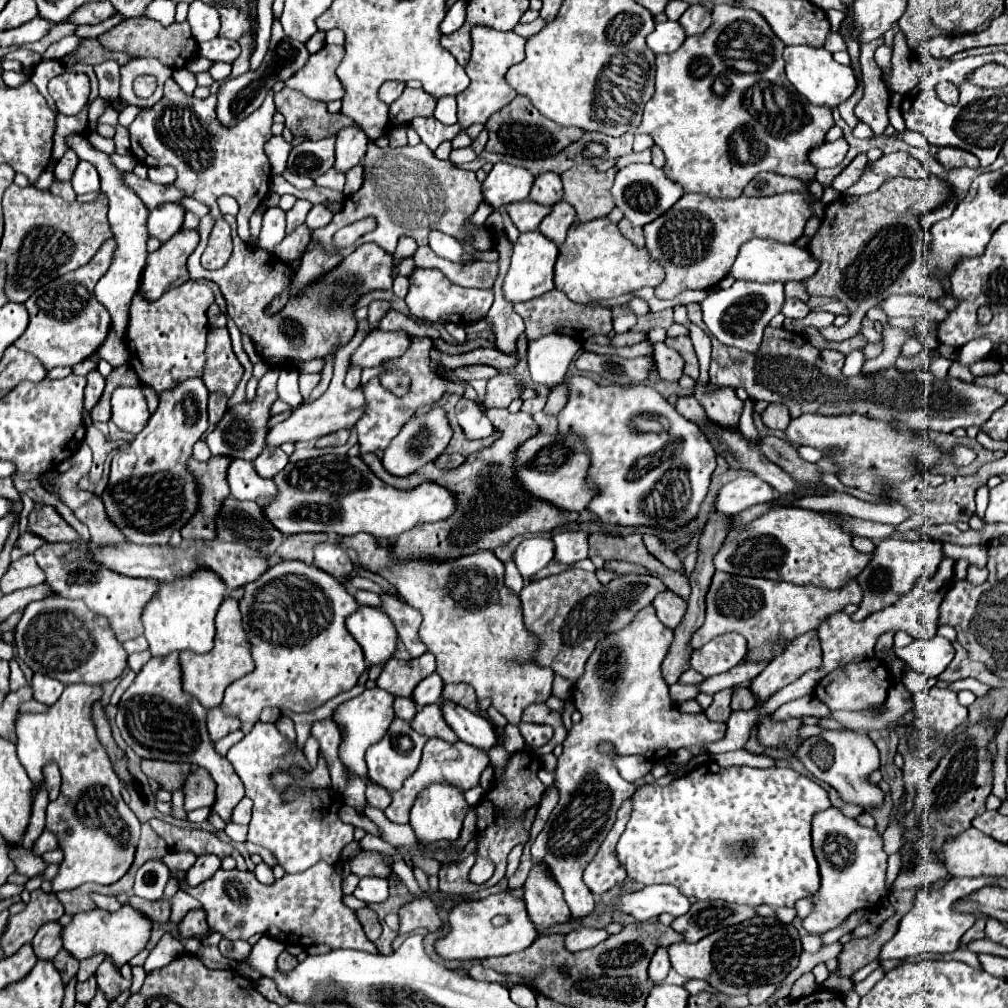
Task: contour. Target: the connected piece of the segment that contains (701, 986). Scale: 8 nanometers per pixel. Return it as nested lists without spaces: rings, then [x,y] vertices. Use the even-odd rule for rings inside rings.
[[[690,980],[685,985],[683,985],[687,991],[691,995],[698,994],[702,991],[707,991],[709,993],[712,993],[714,995],[718,995],[719,992],[712,988],[706,981],[704,980]]]

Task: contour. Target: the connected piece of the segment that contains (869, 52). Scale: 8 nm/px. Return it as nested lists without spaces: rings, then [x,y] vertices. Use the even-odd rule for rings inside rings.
[[[875,39],[875,43],[859,43],[861,47],[859,63],[861,63],[861,77],[865,89],[861,101],[855,105],[855,115],[859,117],[859,121],[867,123],[875,131],[875,135],[883,135],[885,127],[889,125],[887,109],[891,99],[881,79],[881,69],[873,59],[873,53],[879,45],[883,45],[883,39]]]

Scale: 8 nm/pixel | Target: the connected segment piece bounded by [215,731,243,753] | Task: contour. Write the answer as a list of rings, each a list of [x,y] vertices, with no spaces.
[[[235,731],[235,733],[219,739],[219,741],[215,743],[215,751],[217,751],[217,753],[227,753],[227,751],[229,751],[235,743],[239,743],[241,739],[243,739],[243,731]]]

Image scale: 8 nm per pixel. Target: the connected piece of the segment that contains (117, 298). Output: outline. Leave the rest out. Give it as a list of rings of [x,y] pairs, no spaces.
[[[71,135],[71,139],[67,139],[67,145],[71,149],[77,149],[79,159],[85,159],[85,161],[89,161],[97,167],[97,171],[101,175],[101,191],[109,199],[109,223],[111,223],[111,229],[113,229],[113,235],[115,235],[115,241],[117,241],[117,249],[115,249],[115,255],[113,255],[113,265],[103,275],[103,279],[99,279],[99,283],[95,285],[95,297],[111,313],[113,329],[119,335],[119,339],[125,339],[131,297],[139,291],[141,273],[143,273],[143,267],[145,267],[147,255],[149,255],[149,251],[147,251],[147,239],[149,239],[147,215],[149,215],[149,211],[143,205],[143,201],[135,195],[135,191],[131,191],[131,187],[125,185],[123,173],[111,163],[111,157],[105,155],[103,151],[95,149],[89,143],[87,135]]]

